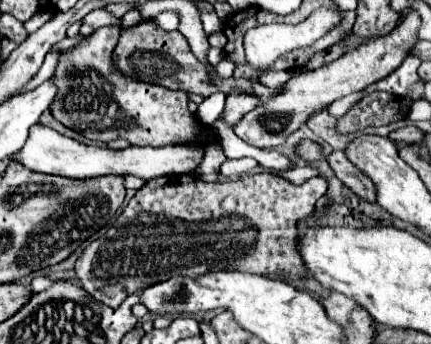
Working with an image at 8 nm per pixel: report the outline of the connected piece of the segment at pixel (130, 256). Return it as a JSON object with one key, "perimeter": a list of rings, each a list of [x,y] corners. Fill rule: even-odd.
{"perimeter":[[[256,173],[256,175],[248,175],[248,177],[242,177],[238,181],[226,181],[226,183],[206,183],[202,181],[200,177],[192,177],[192,175],[170,175],[170,177],[158,177],[158,179],[152,179],[148,181],[142,189],[136,191],[136,195],[130,199],[130,203],[126,205],[126,209],[120,213],[120,217],[114,221],[114,225],[106,231],[106,235],[102,239],[96,239],[94,243],[90,243],[84,253],[78,257],[76,261],[76,277],[78,281],[82,283],[82,287],[100,303],[108,305],[108,307],[118,307],[128,295],[132,293],[140,293],[142,289],[150,287],[150,283],[158,283],[162,279],[168,279],[172,275],[202,275],[206,271],[228,271],[228,269],[236,269],[236,271],[250,271],[254,275],[278,275],[280,279],[288,279],[288,281],[296,281],[296,279],[304,279],[306,277],[306,269],[304,269],[304,263],[302,259],[296,257],[296,251],[294,247],[290,247],[290,237],[294,239],[294,235],[298,233],[296,231],[296,223],[298,219],[310,215],[314,211],[314,205],[316,201],[326,193],[326,181],[322,177],[312,177],[308,179],[306,183],[302,185],[294,185],[274,173]]]}

